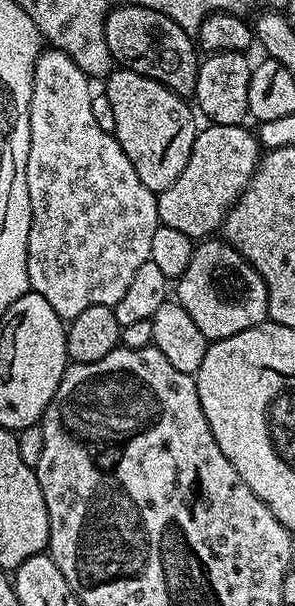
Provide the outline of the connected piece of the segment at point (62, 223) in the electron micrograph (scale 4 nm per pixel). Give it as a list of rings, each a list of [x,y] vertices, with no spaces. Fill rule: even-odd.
[[[47,49],[35,63],[29,105],[29,161],[27,184],[31,224],[27,238],[27,272],[30,290],[45,297],[65,321],[77,317],[89,305],[114,307],[129,289],[137,269],[150,259],[153,233],[159,228],[157,195],[137,177],[137,169],[125,157],[114,134],[103,131],[93,118],[92,80],[64,51]]]

